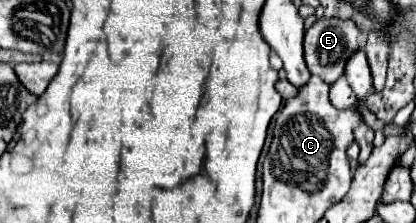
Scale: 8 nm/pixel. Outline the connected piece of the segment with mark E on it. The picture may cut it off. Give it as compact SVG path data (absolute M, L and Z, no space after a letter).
M318 19L304 37L304 61L312 75L318 75L324 83L332 85L338 77L342 77L342 67L346 65L346 55L358 49L358 39L362 31L356 29L354 23L346 23L342 19Z

